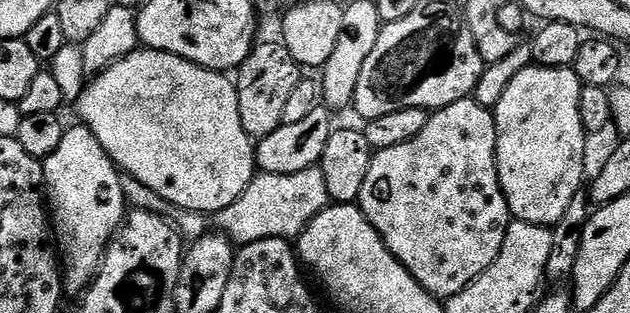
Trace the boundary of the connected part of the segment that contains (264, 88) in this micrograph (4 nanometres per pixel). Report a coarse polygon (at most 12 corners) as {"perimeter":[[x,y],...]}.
{"perimeter":[[282,42],[256,43],[237,72],[252,141],[283,125],[301,65]]}

